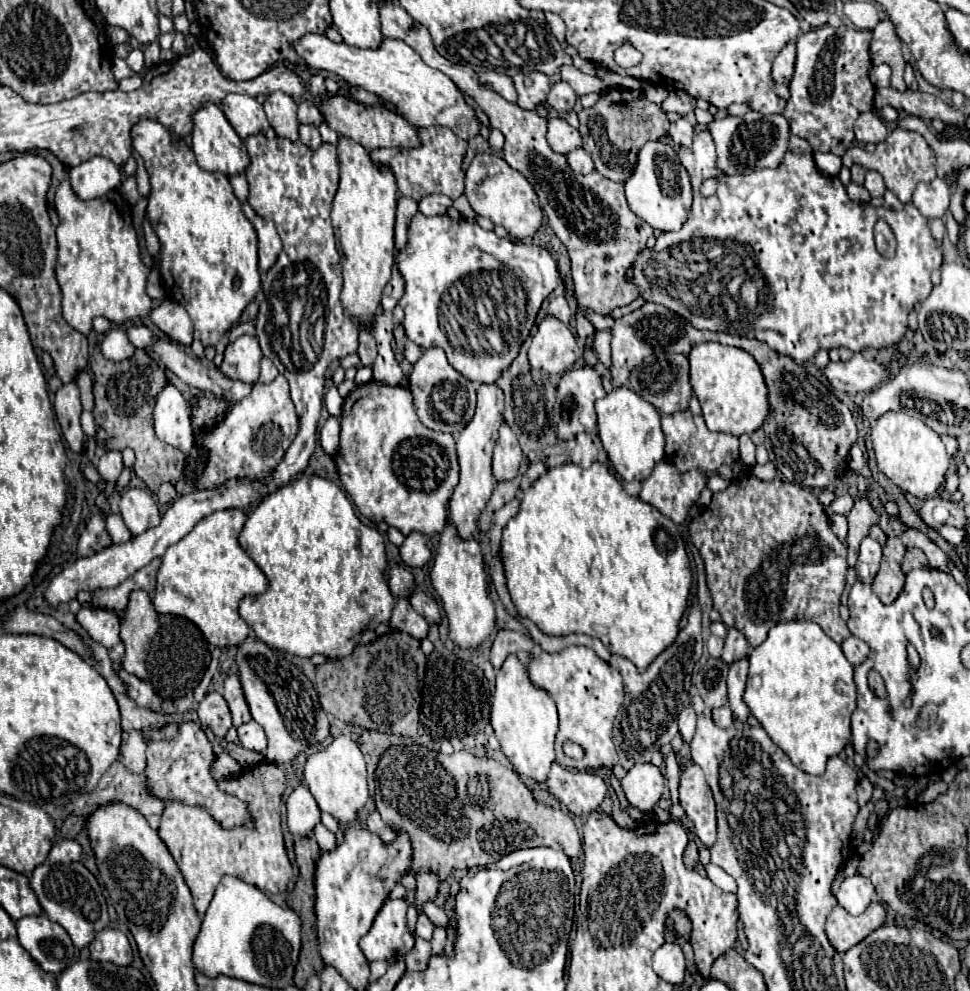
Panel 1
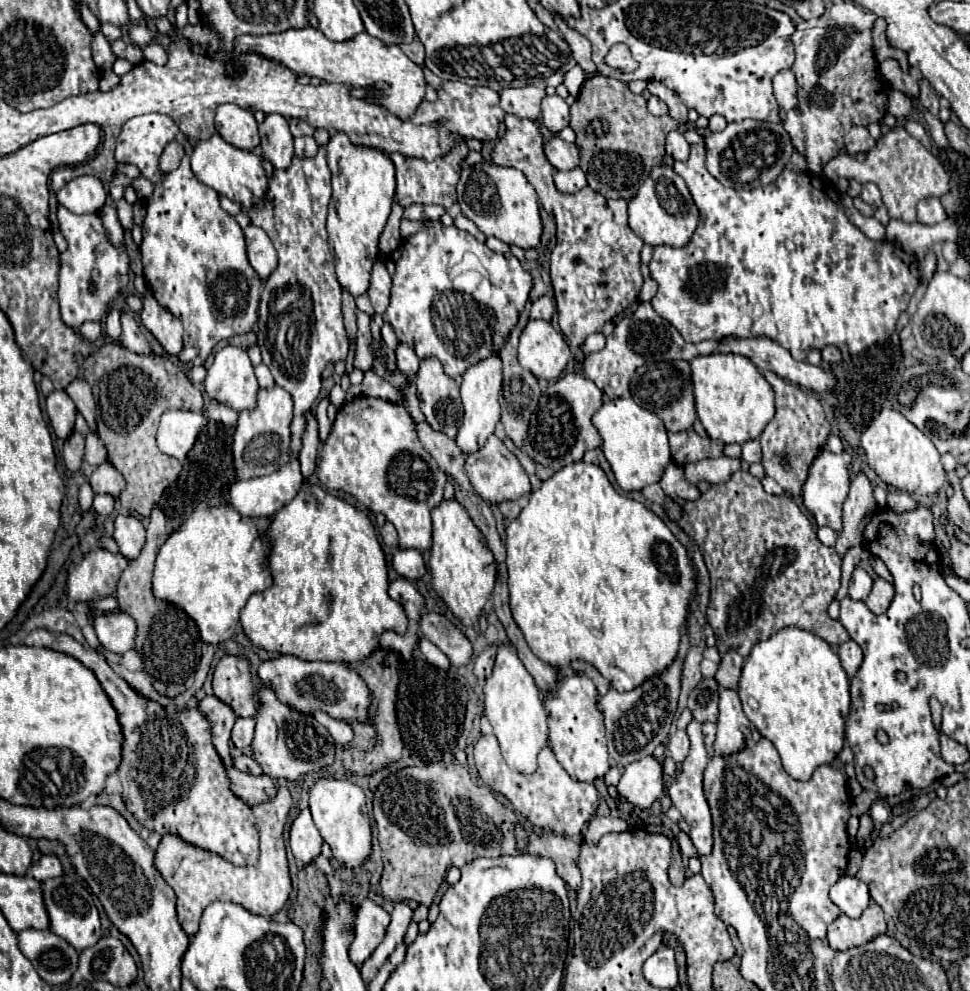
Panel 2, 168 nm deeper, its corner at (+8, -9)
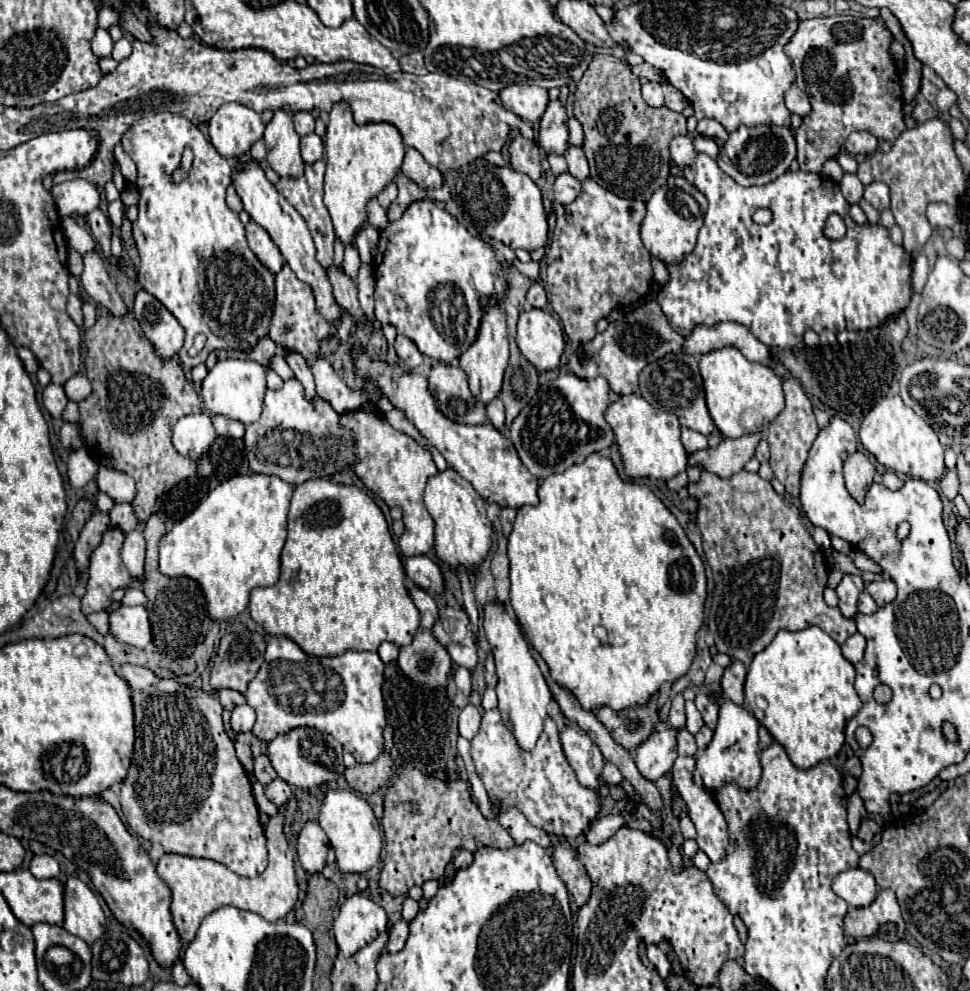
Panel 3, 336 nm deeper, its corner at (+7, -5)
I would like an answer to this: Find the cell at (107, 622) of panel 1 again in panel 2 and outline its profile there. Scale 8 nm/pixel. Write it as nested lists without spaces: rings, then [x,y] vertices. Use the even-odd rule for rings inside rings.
[[[123,611],[119,613],[95,613],[93,615],[93,629],[99,637],[101,645],[111,651],[123,655],[125,651],[133,649],[135,639],[135,623]]]

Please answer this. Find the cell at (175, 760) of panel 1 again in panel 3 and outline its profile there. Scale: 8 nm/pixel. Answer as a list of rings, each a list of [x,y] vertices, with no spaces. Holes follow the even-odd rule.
[[[122,665],[120,675],[130,683],[136,717],[134,757],[120,791],[122,813],[130,829],[150,843],[160,843],[166,853],[212,859],[240,877],[260,875],[268,863],[266,837],[252,795],[252,783],[236,757],[234,741],[224,729],[220,701],[202,689],[162,679],[146,667]]]

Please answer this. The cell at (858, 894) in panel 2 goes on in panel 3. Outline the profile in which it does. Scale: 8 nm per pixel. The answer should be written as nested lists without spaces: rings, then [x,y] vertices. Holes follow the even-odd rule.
[[[860,867],[838,873],[832,881],[832,889],[838,897],[842,897],[852,907],[866,907],[878,895],[874,875]]]

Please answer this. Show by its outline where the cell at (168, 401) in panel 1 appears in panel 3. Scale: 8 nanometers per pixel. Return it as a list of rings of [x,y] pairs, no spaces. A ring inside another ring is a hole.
[[[208,413],[186,415],[174,425],[174,447],[180,455],[190,457],[192,461],[198,461],[202,455],[206,455],[214,439],[216,431]]]

